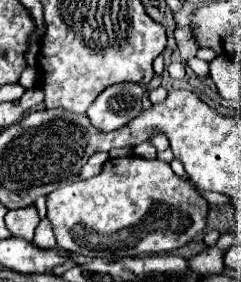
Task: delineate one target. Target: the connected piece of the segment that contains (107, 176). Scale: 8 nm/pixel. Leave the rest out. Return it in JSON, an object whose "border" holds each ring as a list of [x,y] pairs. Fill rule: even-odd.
{"border":[[[126,155],[108,159],[104,169],[86,181],[74,181],[62,189],[48,195],[46,217],[52,223],[56,243],[60,249],[82,255],[82,257],[102,257],[106,261],[116,261],[122,257],[140,257],[154,253],[168,253],[186,243],[190,243],[206,227],[208,201],[196,191],[196,187],[178,177],[170,163],[160,159],[144,159],[138,155]]]}

